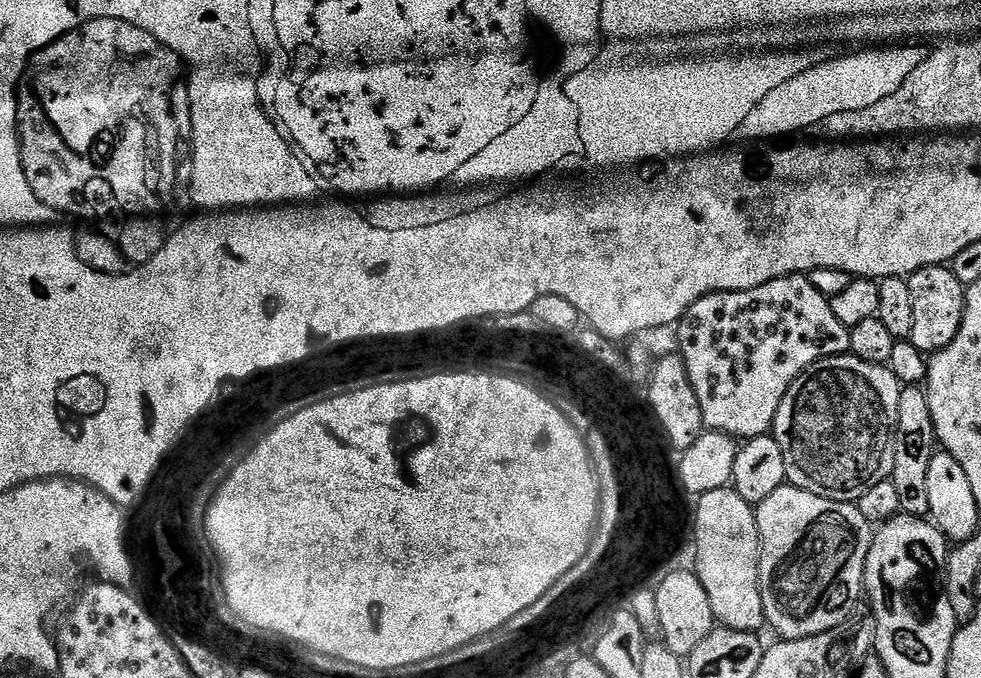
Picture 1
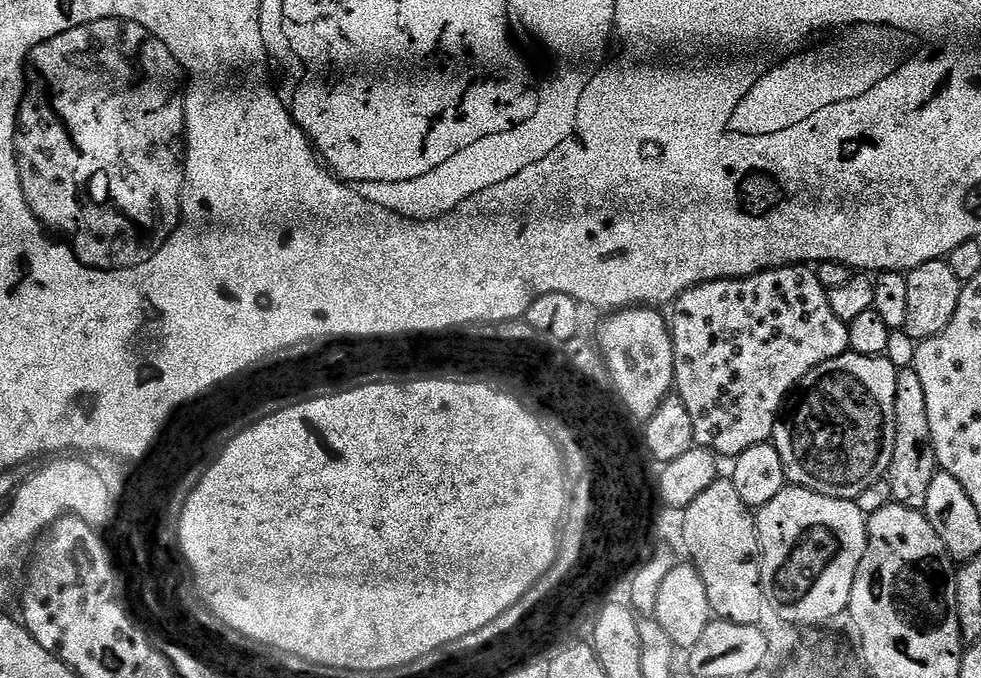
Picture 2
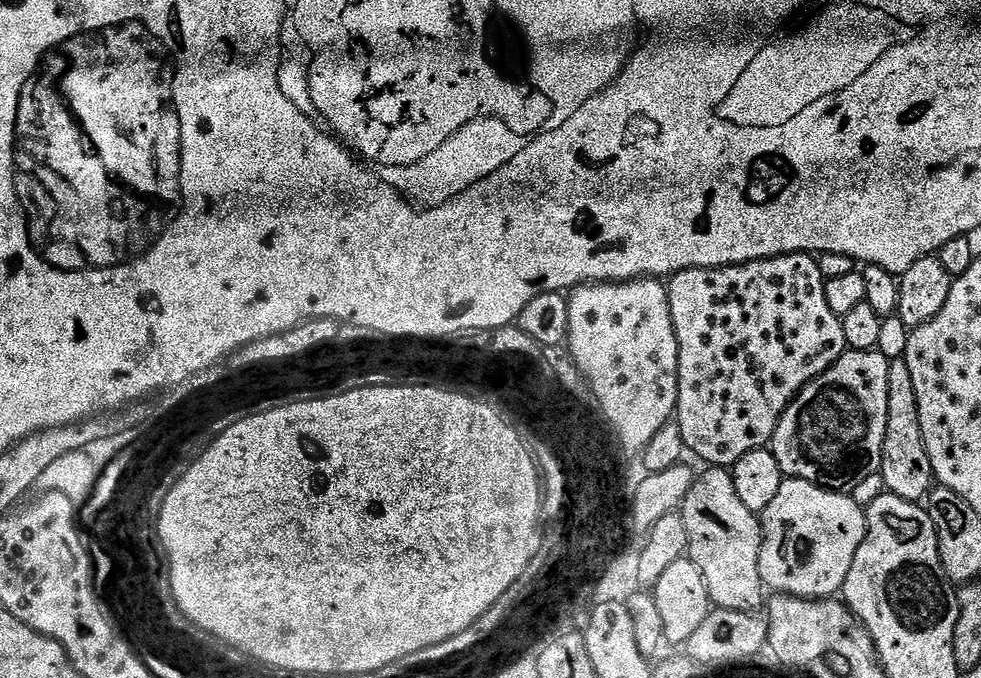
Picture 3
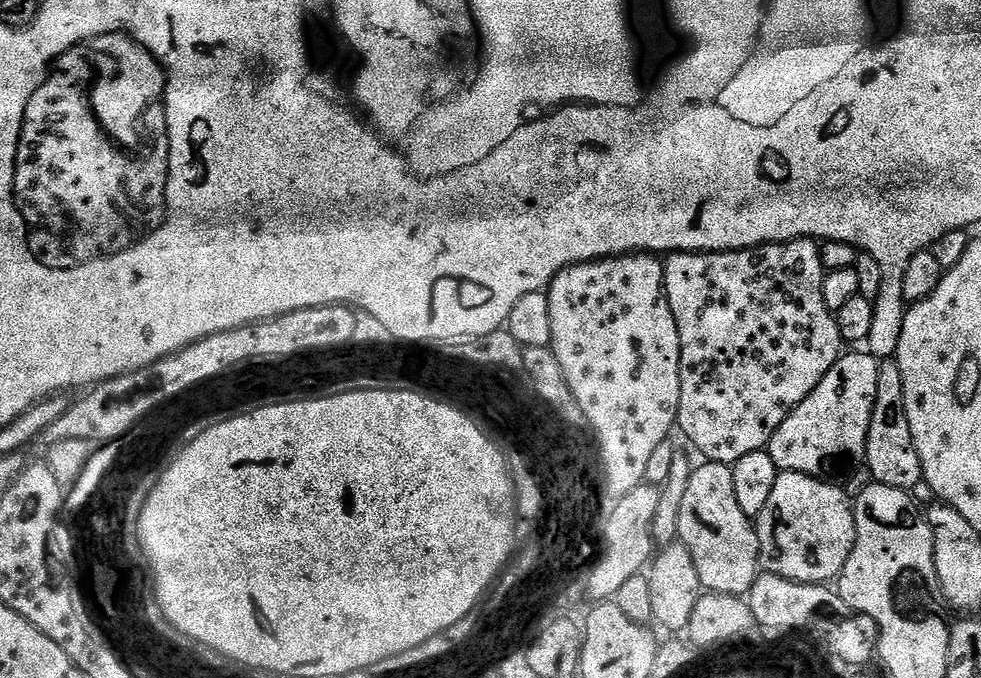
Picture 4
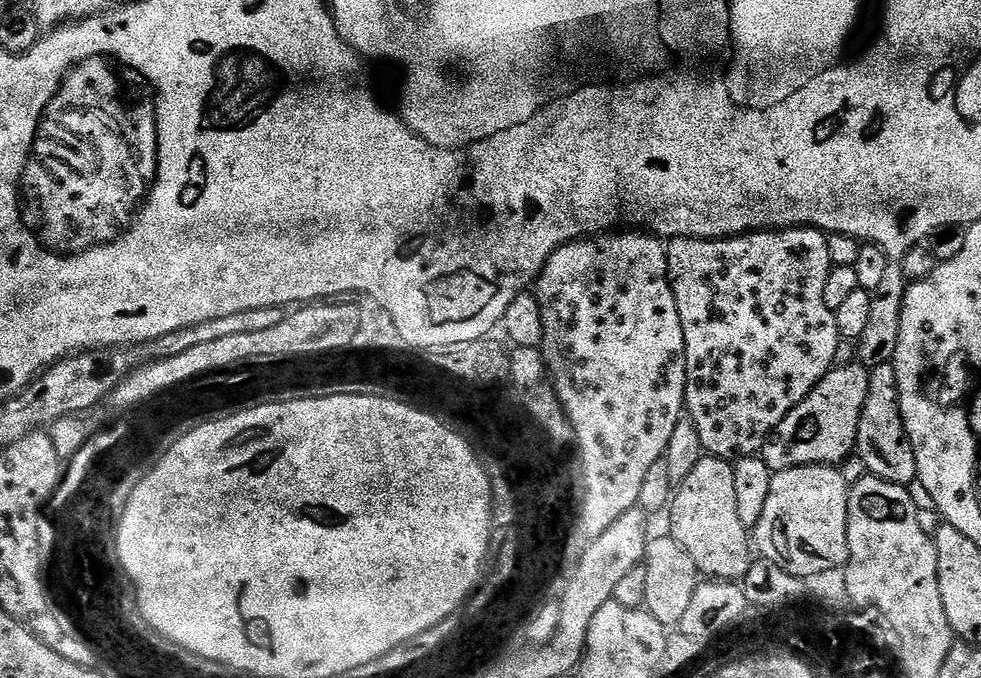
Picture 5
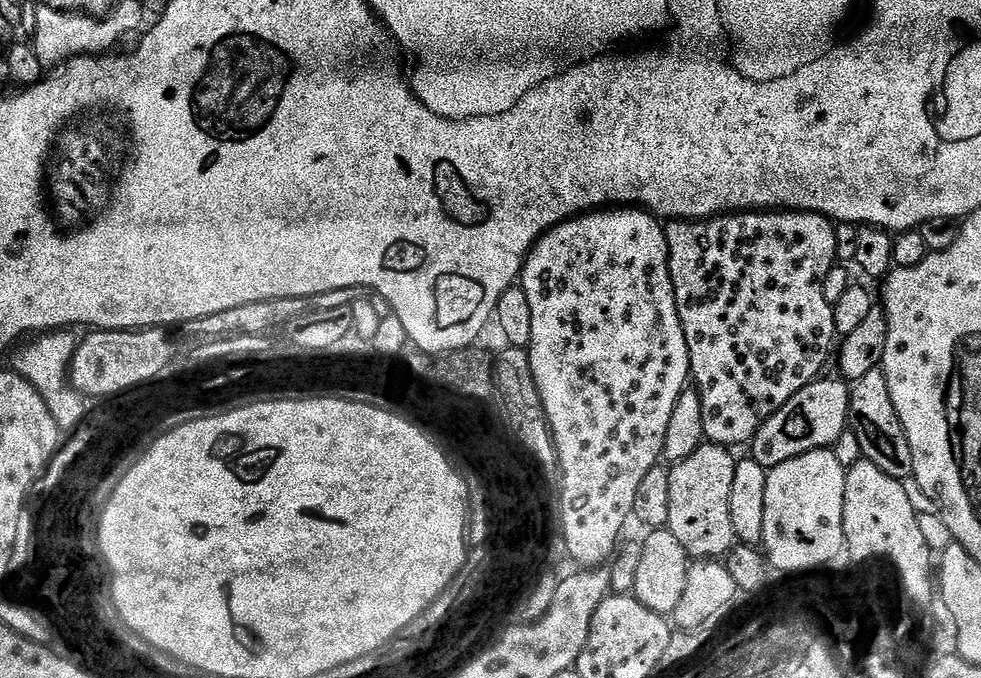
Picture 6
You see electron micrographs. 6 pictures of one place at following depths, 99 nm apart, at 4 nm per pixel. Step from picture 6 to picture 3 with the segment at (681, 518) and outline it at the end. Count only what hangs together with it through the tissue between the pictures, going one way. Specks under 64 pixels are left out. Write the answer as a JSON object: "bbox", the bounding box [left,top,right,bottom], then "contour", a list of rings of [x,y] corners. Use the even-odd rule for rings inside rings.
{"bbox":[682,466,766,613],"contour":[[[708,466],[703,470],[705,472],[701,476],[699,473],[693,479],[692,488],[686,494],[682,505],[688,539],[687,559],[692,560],[694,566],[698,566],[698,570],[702,570],[708,599],[715,607],[759,613],[766,600],[766,589],[760,577],[760,551],[764,541],[761,517],[747,508],[742,503],[742,498],[738,498],[738,490],[734,490],[734,478],[729,469]]]}

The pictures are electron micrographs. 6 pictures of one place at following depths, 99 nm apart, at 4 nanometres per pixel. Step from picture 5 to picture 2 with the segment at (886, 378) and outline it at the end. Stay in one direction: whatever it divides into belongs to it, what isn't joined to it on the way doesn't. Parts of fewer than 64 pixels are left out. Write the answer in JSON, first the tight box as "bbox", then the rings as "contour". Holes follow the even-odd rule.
{"bbox":[886,368,938,510],"contour":[[[902,368],[896,374],[894,390],[894,458],[886,477],[895,503],[922,510],[926,506],[926,494],[930,494],[930,482],[934,482],[938,465],[934,454],[934,442],[930,438],[930,418],[926,418],[926,394],[915,368]]]}

